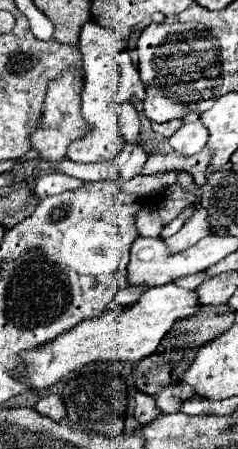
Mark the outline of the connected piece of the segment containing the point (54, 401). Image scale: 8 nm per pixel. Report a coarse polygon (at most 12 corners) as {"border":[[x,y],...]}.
{"border":[[49,394],[35,404],[35,410],[51,420],[65,416],[63,400]]}

